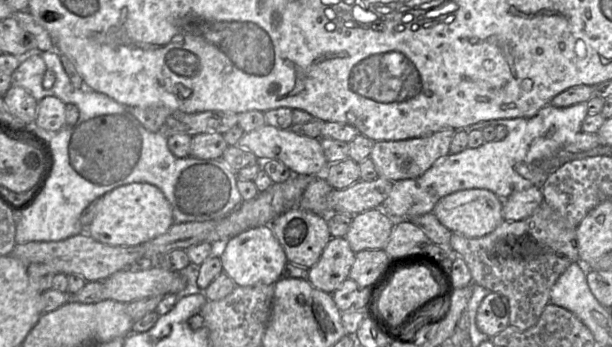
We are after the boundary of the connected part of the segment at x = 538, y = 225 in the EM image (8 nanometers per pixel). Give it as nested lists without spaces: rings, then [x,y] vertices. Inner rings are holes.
[[[546,202],[534,213],[520,221],[504,220],[492,233],[478,238],[452,233],[451,250],[454,256],[461,256],[472,274],[474,285],[483,285],[494,292],[503,293],[509,301],[509,324],[519,330],[527,330],[538,322],[544,308],[550,303],[551,288],[560,275],[574,262],[579,261],[577,249],[577,227]]]

